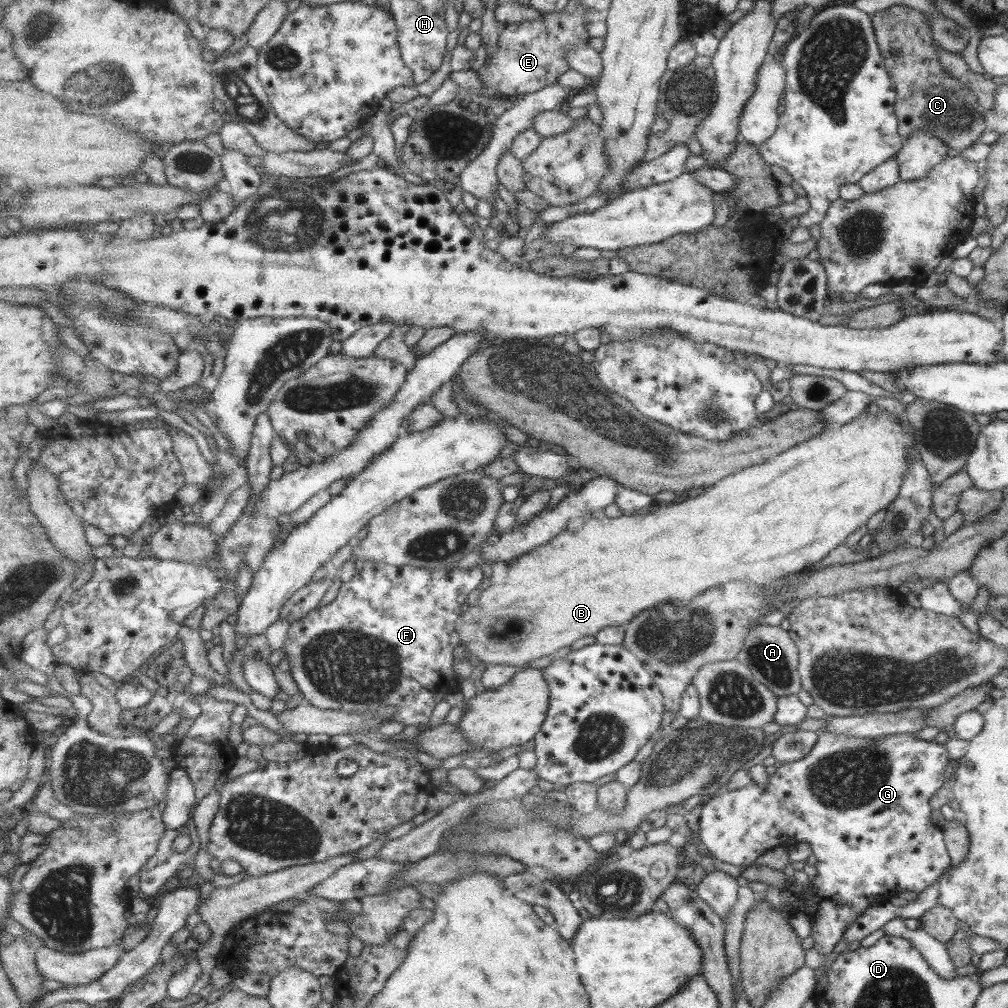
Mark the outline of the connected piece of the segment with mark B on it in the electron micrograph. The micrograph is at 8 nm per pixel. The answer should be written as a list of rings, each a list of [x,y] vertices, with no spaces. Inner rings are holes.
[[[879,411],[876,414],[859,413],[853,420],[845,424],[825,428],[821,433],[814,434],[806,441],[803,441],[779,454],[765,460],[762,464],[739,470],[730,476],[723,477],[714,485],[706,487],[696,497],[686,498],[678,502],[664,504],[658,507],[655,512],[645,511],[644,513],[627,515],[622,514],[620,517],[609,518],[603,511],[599,511],[594,516],[589,516],[576,523],[572,528],[558,534],[554,539],[542,544],[538,549],[520,556],[511,562],[508,568],[507,577],[498,584],[491,584],[485,590],[482,590],[475,604],[462,614],[462,618],[456,629],[460,636],[461,646],[467,645],[469,652],[482,660],[487,665],[513,665],[520,667],[555,653],[559,648],[567,648],[583,638],[583,636],[596,636],[596,634],[608,626],[626,626],[627,622],[633,620],[639,613],[645,610],[657,608],[657,606],[671,605],[677,608],[683,608],[693,602],[693,598],[699,596],[703,590],[709,587],[724,585],[727,581],[741,581],[746,583],[755,583],[764,585],[770,583],[773,579],[783,575],[801,571],[807,566],[821,560],[829,550],[833,550],[839,544],[842,544],[851,534],[855,532],[862,524],[867,522],[870,516],[875,512],[885,509],[890,502],[895,500],[898,495],[899,487],[905,477],[905,455],[908,448],[914,444],[912,430],[905,422],[905,425],[888,412]],[[509,620],[507,634],[501,636],[505,638],[505,644],[489,644],[489,624],[497,626],[497,622]]]

